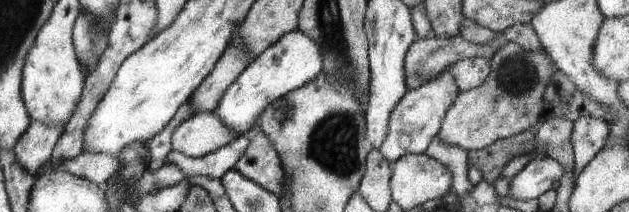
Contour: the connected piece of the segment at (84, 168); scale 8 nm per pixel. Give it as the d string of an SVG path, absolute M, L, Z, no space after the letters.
M83 152L73 159L59 163L56 168L104 186L118 172L119 162L109 154Z

